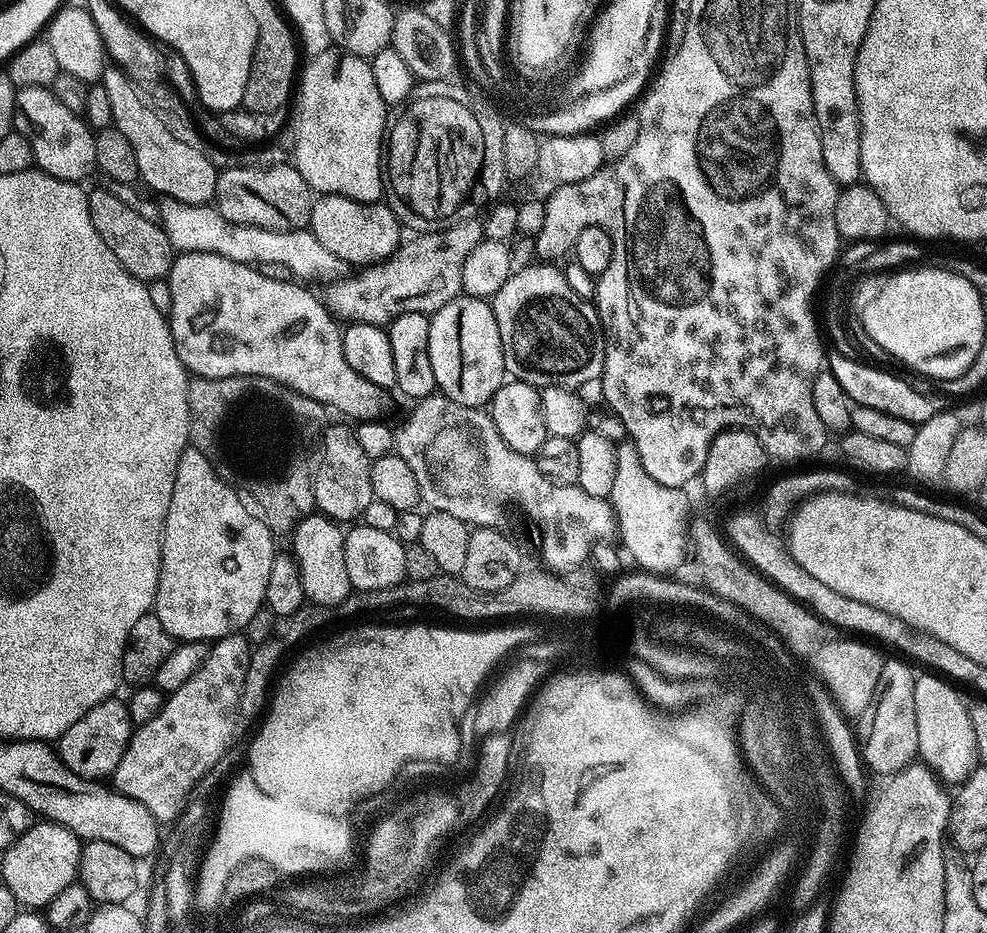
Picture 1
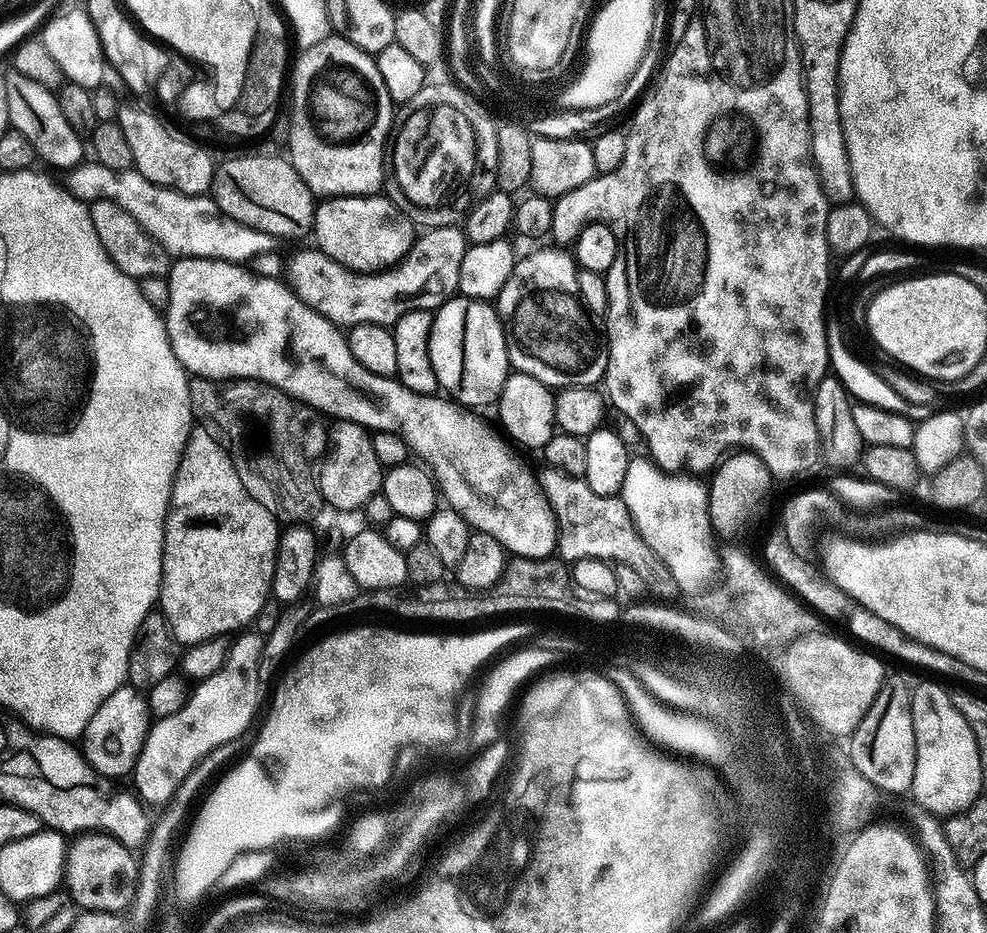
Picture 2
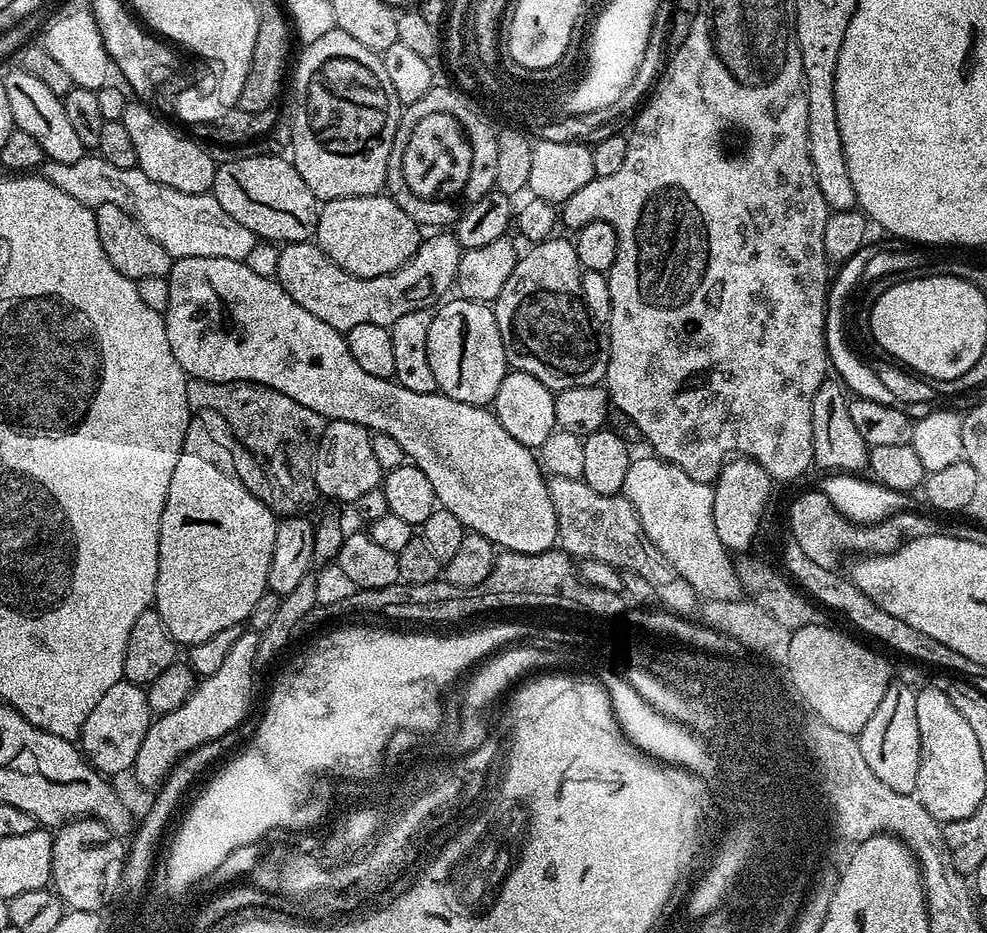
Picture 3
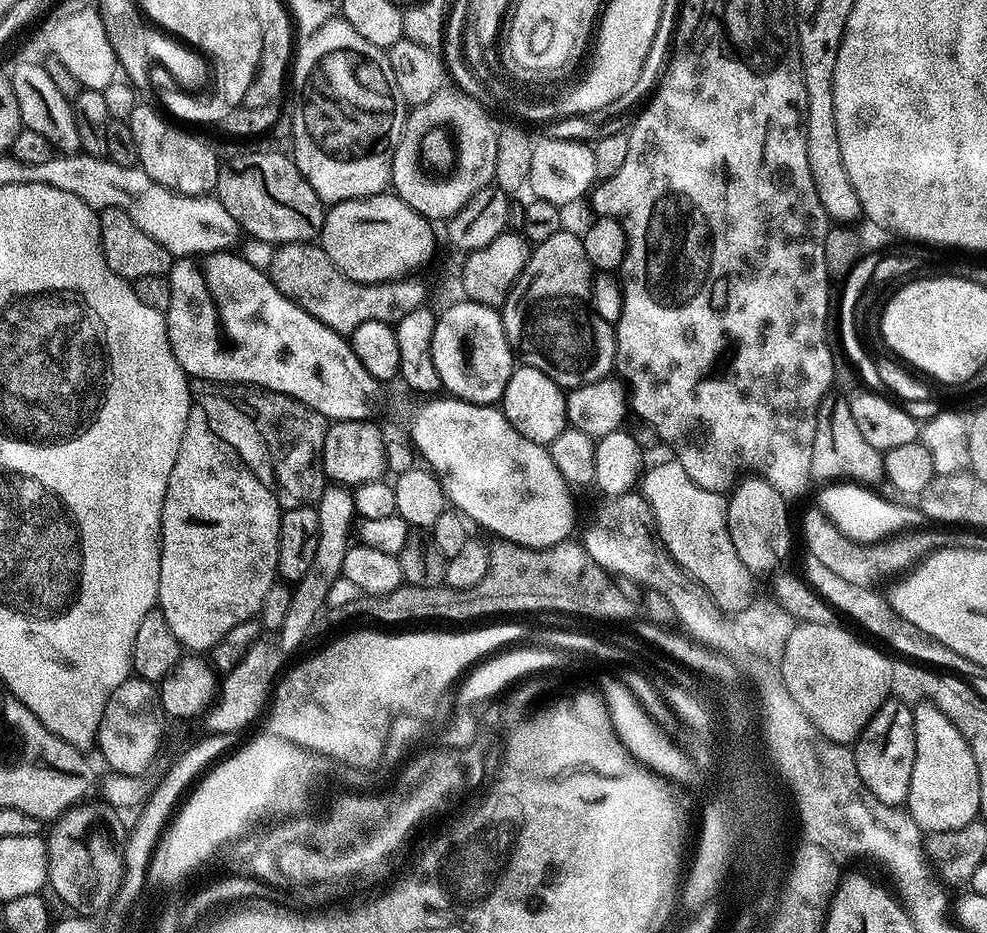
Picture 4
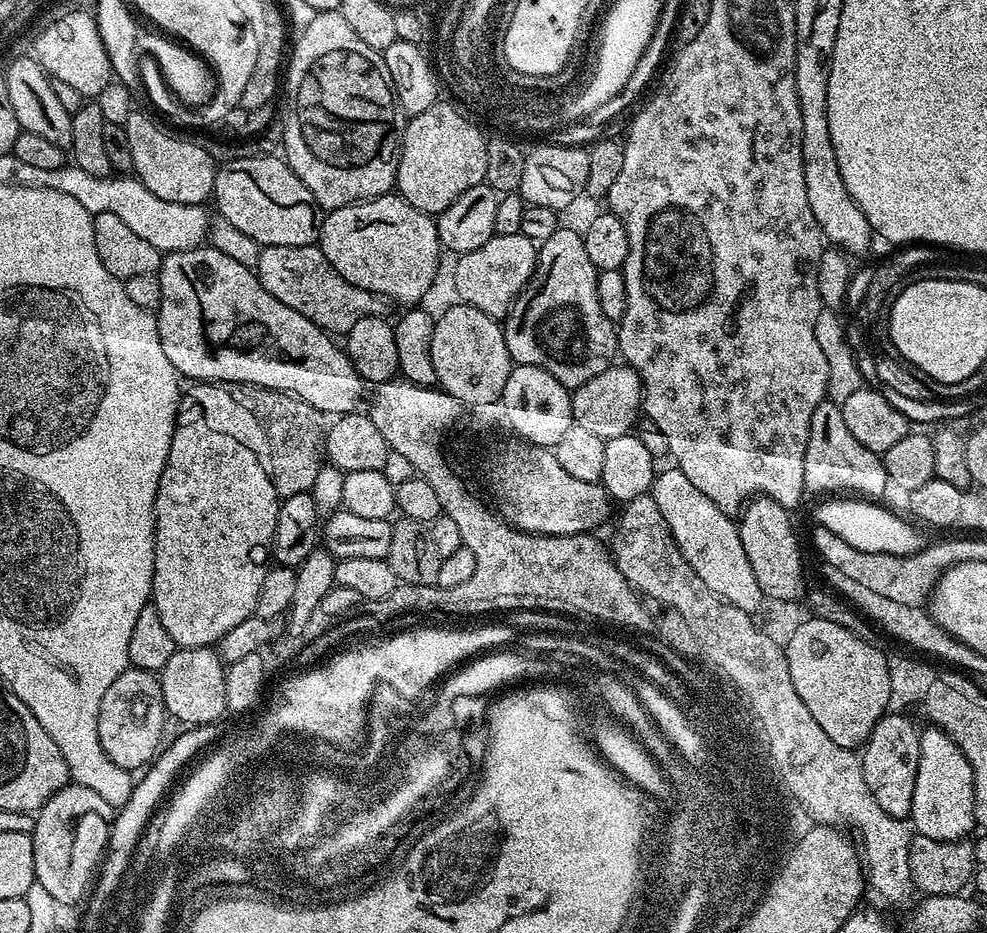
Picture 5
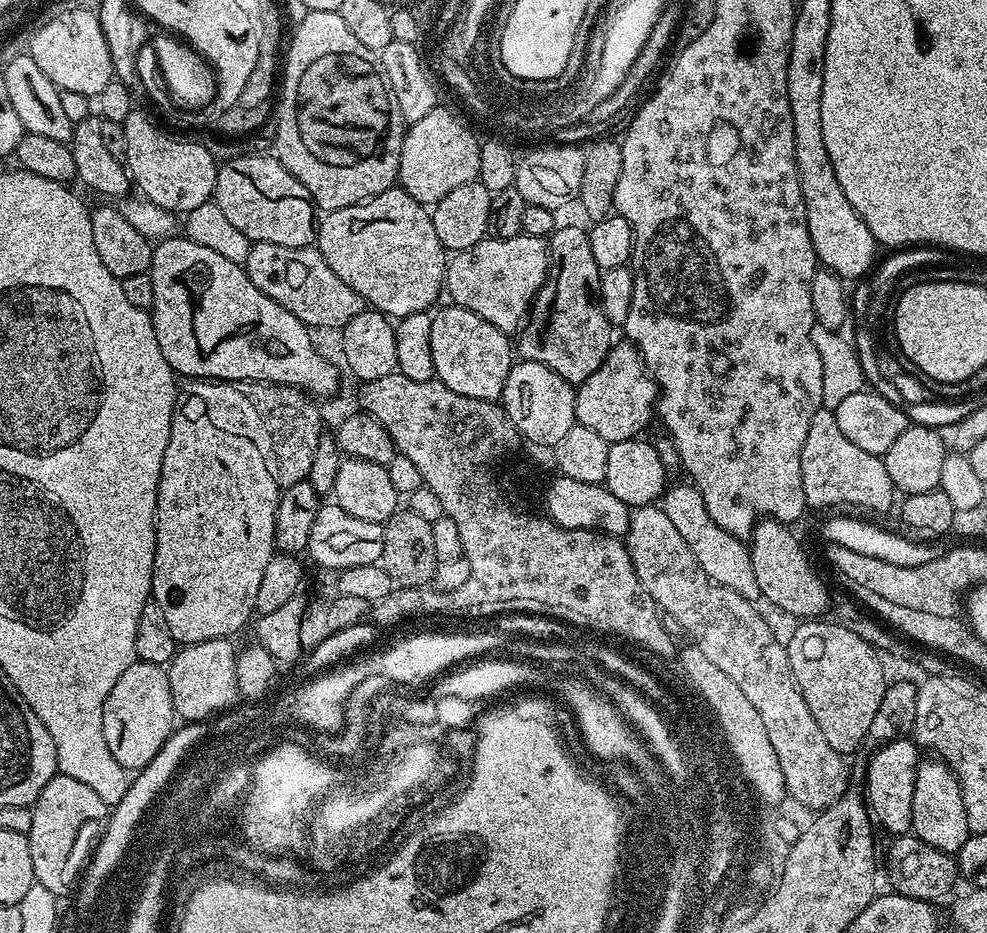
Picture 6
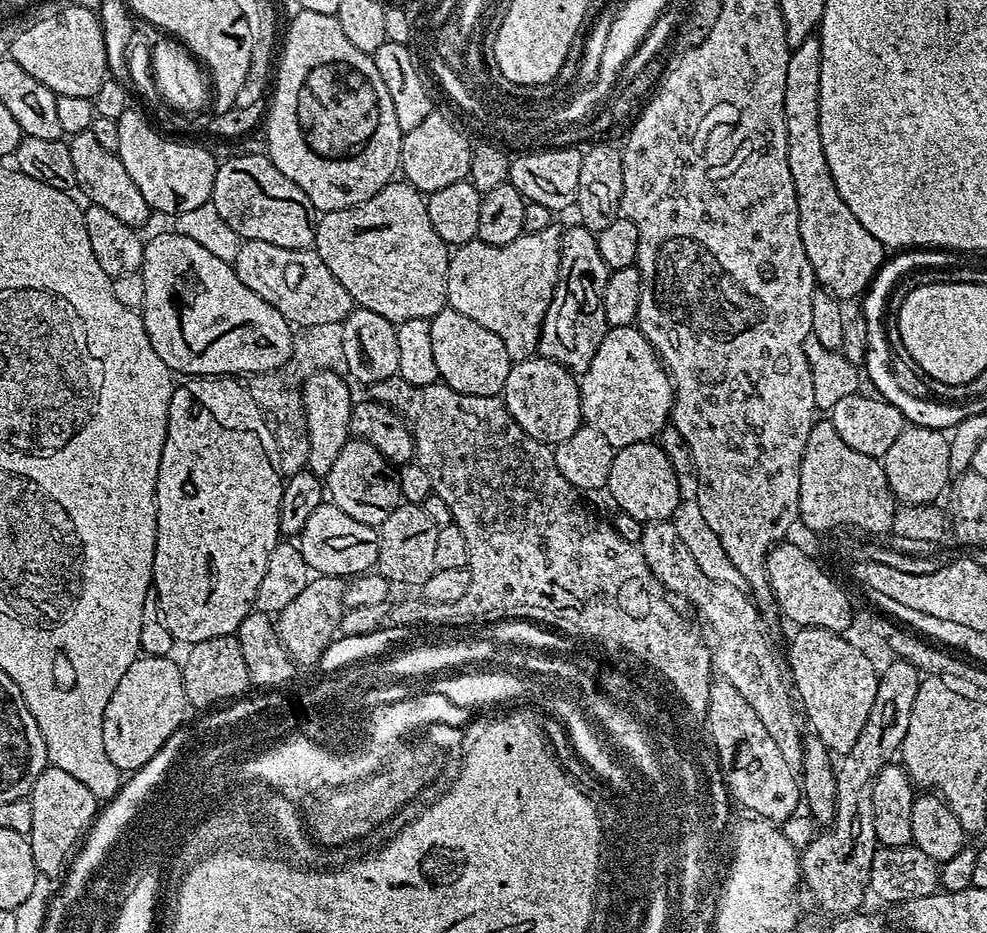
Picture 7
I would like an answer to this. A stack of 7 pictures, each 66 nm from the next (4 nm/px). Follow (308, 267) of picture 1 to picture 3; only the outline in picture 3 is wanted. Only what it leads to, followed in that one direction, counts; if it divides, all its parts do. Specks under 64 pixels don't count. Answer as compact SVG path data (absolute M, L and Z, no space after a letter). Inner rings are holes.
M85 154L78 162L58 162L45 159L38 169L39 175L49 180L58 190L66 190L78 202L87 208L95 209L103 204L119 206L126 210L162 250L166 250L174 258L230 258L245 261L247 255L254 250L258 238L242 222L234 222L222 206L218 206L215 196L211 194L186 194L174 190L170 186L162 186L154 182L142 169L110 166L99 154Z

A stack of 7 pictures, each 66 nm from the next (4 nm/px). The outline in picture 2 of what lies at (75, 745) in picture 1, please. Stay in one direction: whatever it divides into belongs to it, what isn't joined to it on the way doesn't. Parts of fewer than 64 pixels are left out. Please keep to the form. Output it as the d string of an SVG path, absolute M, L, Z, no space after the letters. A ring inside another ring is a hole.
M131 686L114 690L114 694L94 710L90 722L84 727L82 756L99 776L127 777L149 727L150 716L141 693Z

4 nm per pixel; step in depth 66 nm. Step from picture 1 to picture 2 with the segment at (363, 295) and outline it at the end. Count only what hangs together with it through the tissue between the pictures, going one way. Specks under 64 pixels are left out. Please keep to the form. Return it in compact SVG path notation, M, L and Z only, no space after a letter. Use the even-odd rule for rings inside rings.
M444 224L429 232L421 231L413 240L412 249L399 262L381 272L352 272L346 266L334 262L325 252L312 250L309 256L296 256L292 261L287 261L286 280L298 299L341 329L347 330L356 324L391 326L398 322L398 318L402 318L402 314L410 314L410 310L432 312L457 295L458 273L468 246L468 237L465 236L463 227L456 225L455 228L452 224Z

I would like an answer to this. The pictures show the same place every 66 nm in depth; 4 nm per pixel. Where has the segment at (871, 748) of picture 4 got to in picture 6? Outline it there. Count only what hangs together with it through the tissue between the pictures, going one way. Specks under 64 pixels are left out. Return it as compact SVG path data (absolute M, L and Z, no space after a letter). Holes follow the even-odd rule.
M901 738L881 744L868 764L868 792L866 803L874 817L889 832L889 837L907 836L912 832L912 811L914 810L914 782L916 769L921 763L921 753L911 739Z

